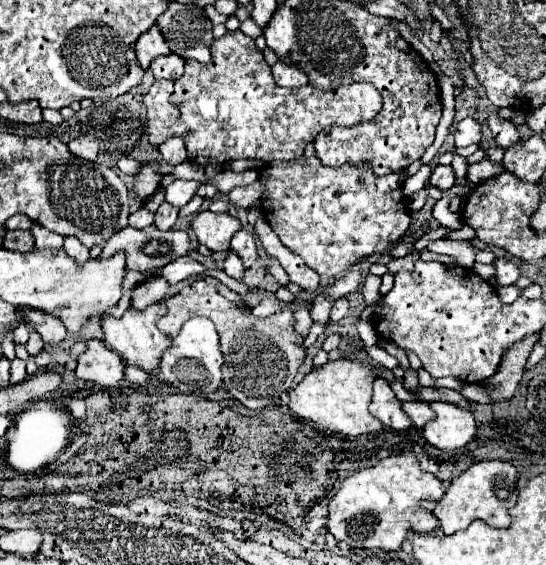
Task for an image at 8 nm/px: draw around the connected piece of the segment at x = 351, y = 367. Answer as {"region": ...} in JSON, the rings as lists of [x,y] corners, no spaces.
{"region":[[[326,362],[324,366],[308,372],[302,382],[288,392],[290,412],[300,420],[316,424],[316,428],[320,428],[322,432],[340,432],[350,438],[378,434],[384,430],[384,424],[368,412],[374,378],[376,374],[366,364]]]}

